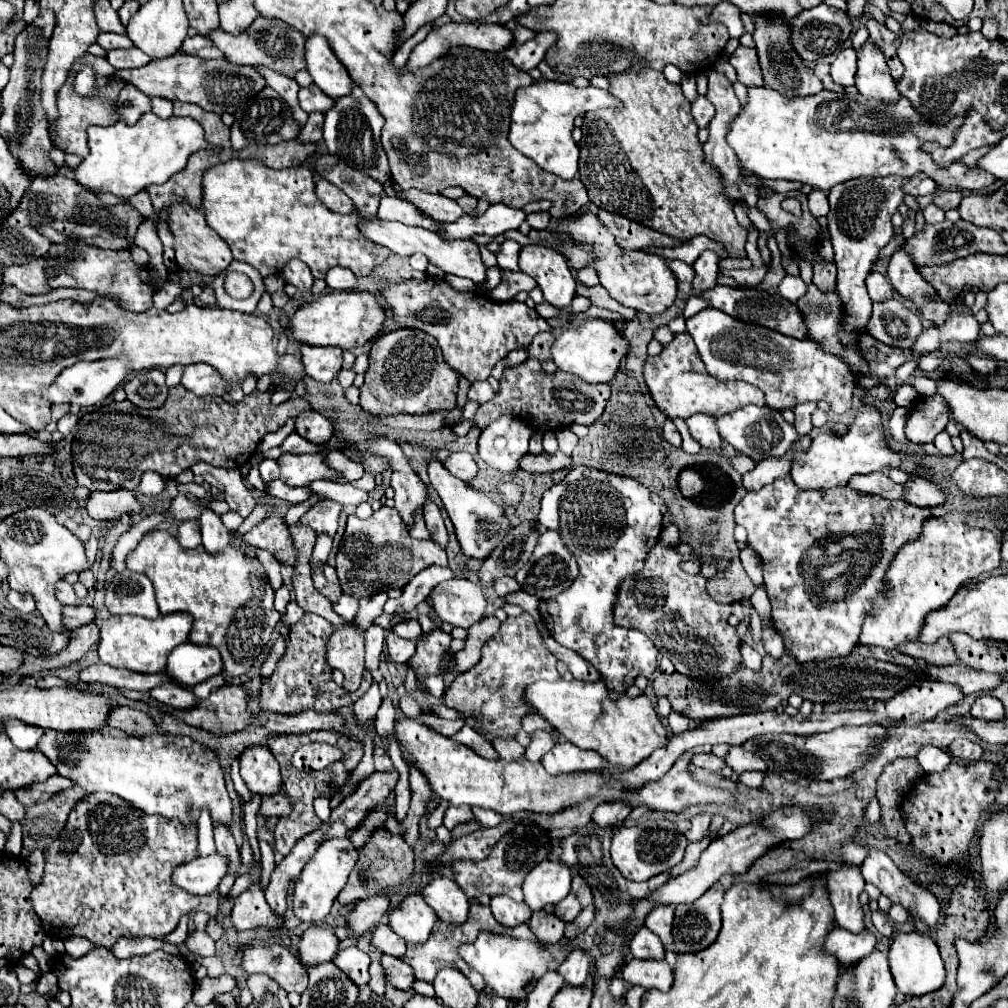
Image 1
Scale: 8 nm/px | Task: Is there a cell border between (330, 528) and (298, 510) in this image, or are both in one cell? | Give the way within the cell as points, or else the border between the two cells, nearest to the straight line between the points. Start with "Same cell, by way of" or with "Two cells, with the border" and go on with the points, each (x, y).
Two cells, with the border (299, 522), (300, 517), (302, 517), (302, 515), (305, 515), (307, 510), (310, 509), (312, 505), (315, 505), (324, 498)

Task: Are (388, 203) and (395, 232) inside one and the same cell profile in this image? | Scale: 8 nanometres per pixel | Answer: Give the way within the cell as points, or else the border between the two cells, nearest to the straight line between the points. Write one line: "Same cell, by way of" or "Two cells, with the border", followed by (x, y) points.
Two cells, with the border (377, 214), (383, 220), (395, 222), (401, 221), (406, 225), (411, 225), (411, 227), (422, 227), (423, 229), (428, 229), (429, 231), (436, 233)

